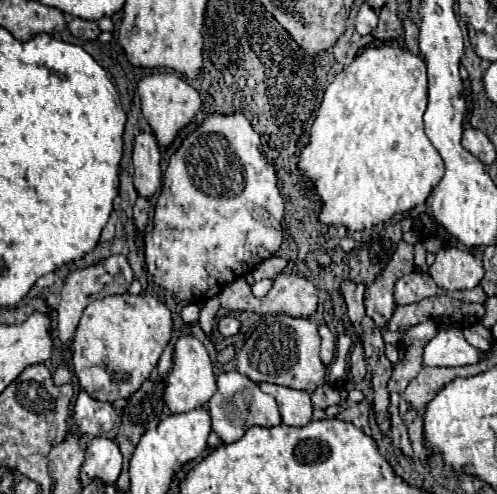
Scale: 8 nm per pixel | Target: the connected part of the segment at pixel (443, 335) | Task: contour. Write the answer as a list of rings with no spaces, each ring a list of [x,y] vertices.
[[[450,328],[450,330],[440,330],[424,346],[422,358],[426,366],[454,368],[454,366],[476,364],[480,360],[480,352],[466,342],[466,338],[462,336],[462,330]]]

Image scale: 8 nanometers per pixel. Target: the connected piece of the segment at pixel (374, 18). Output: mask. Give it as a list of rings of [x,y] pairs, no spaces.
[[[364,2],[364,4],[360,6],[358,14],[356,14],[356,30],[358,30],[358,34],[362,34],[362,36],[370,34],[370,32],[376,28],[376,24],[378,24],[378,14],[376,14],[376,10],[370,8],[370,6]]]

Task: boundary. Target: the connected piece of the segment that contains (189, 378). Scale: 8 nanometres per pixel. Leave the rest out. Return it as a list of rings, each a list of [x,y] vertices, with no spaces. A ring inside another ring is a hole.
[[[182,334],[174,344],[174,366],[164,388],[166,406],[170,408],[170,412],[188,412],[192,408],[204,406],[214,392],[216,392],[214,366],[204,344],[192,334]]]

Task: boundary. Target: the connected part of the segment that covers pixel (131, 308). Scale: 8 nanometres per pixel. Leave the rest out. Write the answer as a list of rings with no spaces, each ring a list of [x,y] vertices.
[[[122,294],[122,296],[106,296],[102,300],[94,300],[86,306],[82,320],[76,328],[72,342],[72,366],[80,388],[84,388],[92,398],[114,402],[118,398],[130,398],[140,386],[150,378],[156,368],[162,350],[168,346],[172,336],[172,316],[170,310],[148,294]]]

